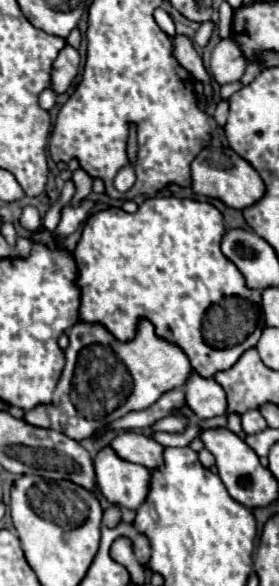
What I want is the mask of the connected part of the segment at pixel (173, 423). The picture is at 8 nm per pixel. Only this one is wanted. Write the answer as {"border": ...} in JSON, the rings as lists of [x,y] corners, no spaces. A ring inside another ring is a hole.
{"border":[[[167,416],[167,418],[161,418],[161,420],[157,420],[151,428],[153,430],[163,430],[163,432],[181,432],[181,430],[185,430],[185,426],[187,426],[189,422],[187,422],[187,418],[185,416]]]}

